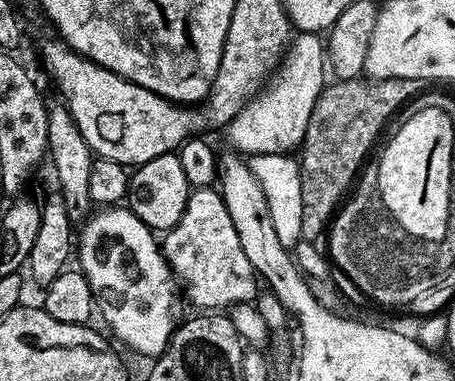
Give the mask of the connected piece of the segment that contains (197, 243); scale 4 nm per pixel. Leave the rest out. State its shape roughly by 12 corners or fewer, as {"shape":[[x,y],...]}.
{"shape":[[219,189],[163,235],[183,297],[216,312],[258,293]]}

